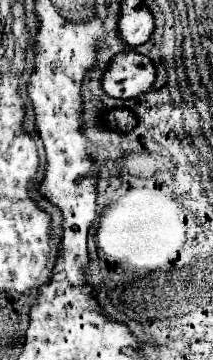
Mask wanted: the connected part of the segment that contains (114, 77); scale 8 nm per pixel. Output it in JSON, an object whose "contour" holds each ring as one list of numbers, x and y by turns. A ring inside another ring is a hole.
{"contour":[[128,51,110,59,100,83,108,97,134,99,154,83,154,77,154,63,136,51]]}

